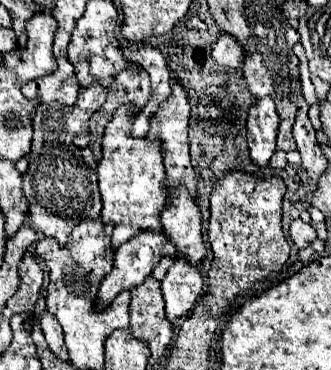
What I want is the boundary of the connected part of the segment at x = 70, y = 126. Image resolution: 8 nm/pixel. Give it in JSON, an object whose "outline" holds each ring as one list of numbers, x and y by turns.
{"outline":[[95,84,95,86,79,90,79,98,77,98,75,106,65,106,65,104,57,102,57,104,43,104,41,108,35,110,33,146,27,156,29,168,23,176,23,192,29,200,29,220,31,220,33,228,37,232,41,232,43,236,55,238,59,244,67,244,73,228,81,220,99,218,99,212,101,212,101,194,99,194,99,186,97,186,97,172,95,172,95,168,85,164,81,148,73,144,73,138,89,134,89,116,105,104,105,96,107,96,107,88,103,88,101,84]]}

